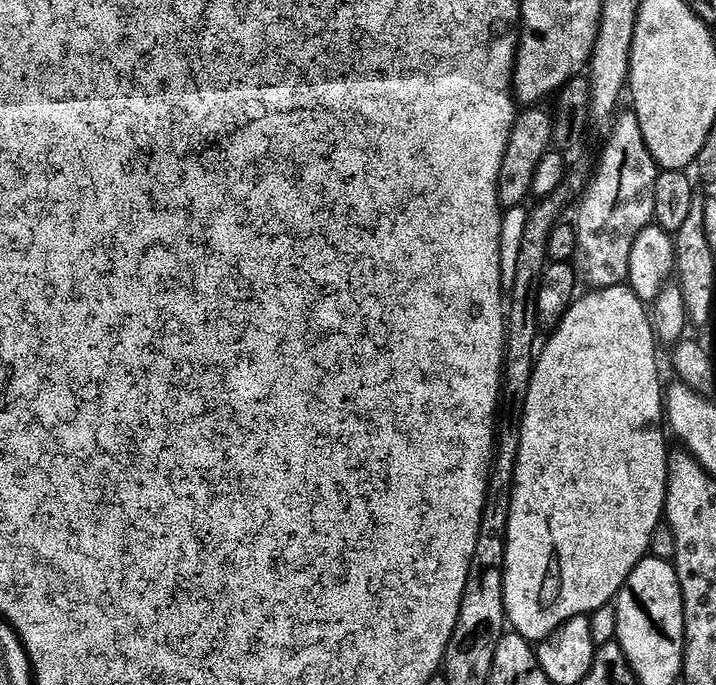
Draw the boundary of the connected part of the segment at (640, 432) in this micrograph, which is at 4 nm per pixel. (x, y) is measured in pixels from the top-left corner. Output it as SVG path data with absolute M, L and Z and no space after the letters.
M619 284L613 288L598 288L595 290L585 291L585 296L581 295L579 298L573 300L569 306L568 312L565 314L563 320L554 328L552 337L543 345L542 351L539 353L536 360L536 371L532 373L532 382L527 385L526 395L522 401L524 405L524 414L520 422L520 453L518 454L518 466L516 467L516 484L512 487L512 504L510 506L510 518L508 519L508 549L506 550L506 562L504 563L504 610L506 613L506 620L509 625L520 636L525 636L527 640L539 642L548 639L553 632L556 632L562 625L570 618L575 616L588 616L596 612L599 608L604 608L613 603L616 597L620 594L620 589L627 584L630 574L645 556L649 555L652 547L652 536L656 533L656 529L660 527L662 521L665 519L664 504L668 501L668 462L670 459L670 451L668 452L668 440L664 437L666 434L666 407L664 408L664 391L665 385L660 381L660 374L662 371L662 363L656 357L656 348L658 349L658 341L656 337L656 330L653 323L653 317L650 315L649 309L644 309L644 304L639 300L637 293L631 287Z

